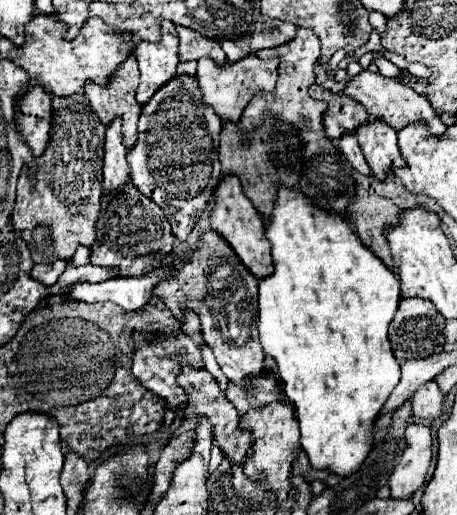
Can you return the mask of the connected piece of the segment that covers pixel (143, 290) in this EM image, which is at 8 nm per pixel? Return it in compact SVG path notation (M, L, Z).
M159 270L157 274L151 272L133 280L113 278L99 284L77 284L69 290L69 296L81 302L115 302L125 310L139 310L149 304L155 284L167 278L169 274L165 270Z

